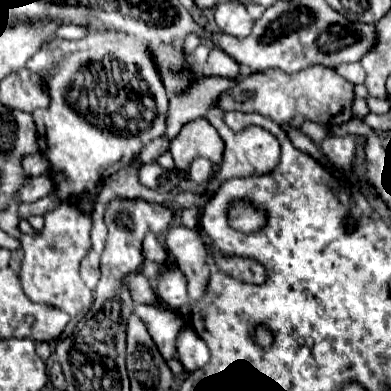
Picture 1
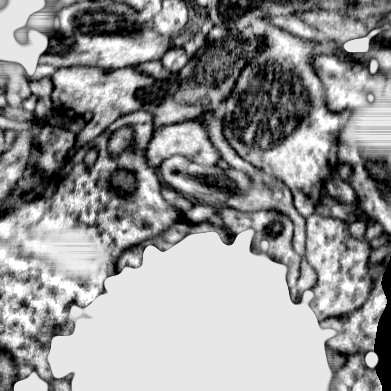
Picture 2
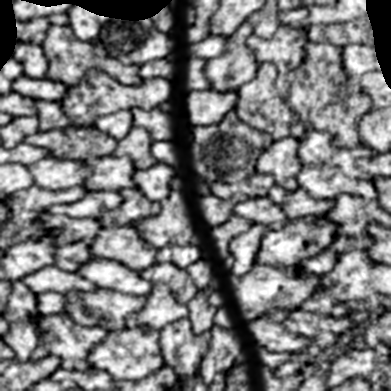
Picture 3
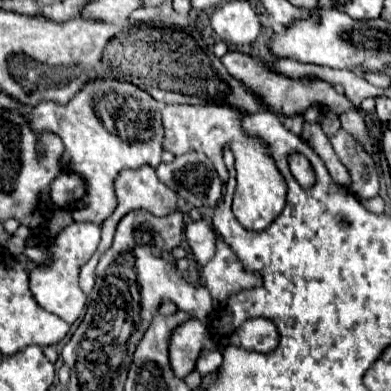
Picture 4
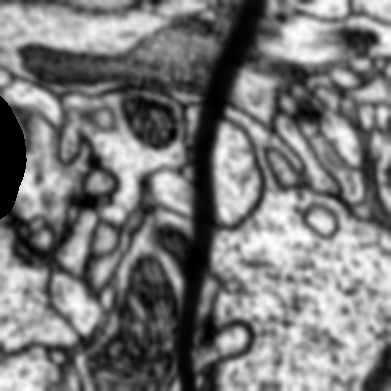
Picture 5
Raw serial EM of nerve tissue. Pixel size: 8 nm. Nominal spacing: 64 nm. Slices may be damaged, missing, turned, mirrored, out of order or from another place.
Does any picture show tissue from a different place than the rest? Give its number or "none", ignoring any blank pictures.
3

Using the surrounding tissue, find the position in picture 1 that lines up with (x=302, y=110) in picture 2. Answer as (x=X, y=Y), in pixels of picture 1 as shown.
(x=82, y=105)

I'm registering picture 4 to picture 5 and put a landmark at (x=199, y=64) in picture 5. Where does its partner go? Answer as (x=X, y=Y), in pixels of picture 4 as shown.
(x=166, y=60)

